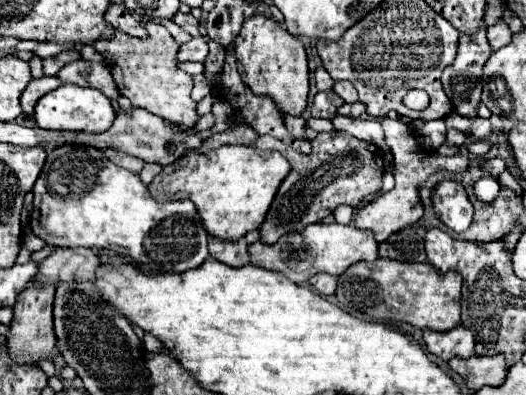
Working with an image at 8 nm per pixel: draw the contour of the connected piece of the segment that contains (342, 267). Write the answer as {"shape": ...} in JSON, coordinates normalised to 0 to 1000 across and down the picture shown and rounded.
{"shape":[[[610,562],[580,572],[572,587],[542,592],[523,618],[511,618],[511,623],[504,613],[489,608],[489,613],[473,618],[473,648],[477,648],[481,673],[538,689],[561,719],[587,709],[603,689],[648,699],[675,663],[686,663],[686,658],[709,663],[721,653],[709,587],[679,582],[667,567],[652,572],[652,567],[610,567]]]}

